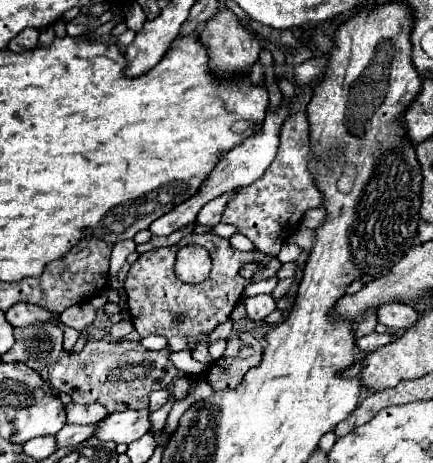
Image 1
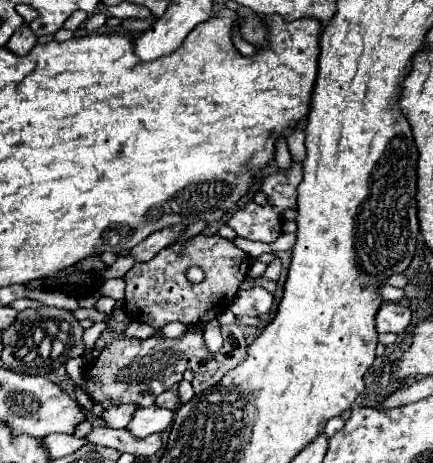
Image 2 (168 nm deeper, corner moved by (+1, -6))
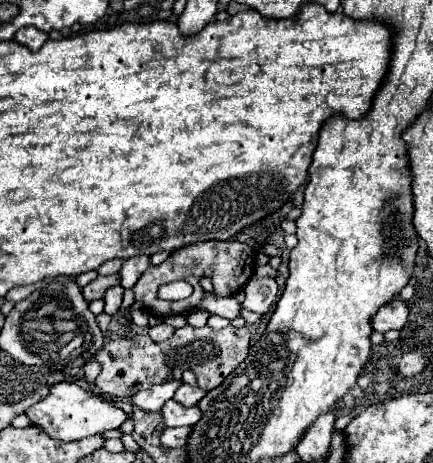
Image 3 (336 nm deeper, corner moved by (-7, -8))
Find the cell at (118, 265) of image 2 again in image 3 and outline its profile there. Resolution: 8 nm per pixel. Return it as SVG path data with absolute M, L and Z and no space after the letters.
M112 274L112 276L98 276L96 280L92 280L90 284L86 284L82 288L82 294L88 302L92 300L98 300L104 296L104 292L110 288L110 286L116 286L118 284L118 274Z

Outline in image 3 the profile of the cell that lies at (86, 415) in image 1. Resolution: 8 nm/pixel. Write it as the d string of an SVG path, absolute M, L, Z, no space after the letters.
M166 380L162 384L156 384L144 392L138 392L134 398L132 398L132 404L134 406L140 406L144 408L146 412L158 412L162 410L164 402L170 400L174 396L174 392L178 390L178 386L182 386L184 380Z

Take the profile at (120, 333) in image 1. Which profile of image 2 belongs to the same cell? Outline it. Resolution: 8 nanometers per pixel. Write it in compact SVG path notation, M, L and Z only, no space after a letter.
M130 322L128 328L122 334L126 338L140 338L140 340L144 340L144 338L152 336L152 328L148 324L144 324L144 322Z

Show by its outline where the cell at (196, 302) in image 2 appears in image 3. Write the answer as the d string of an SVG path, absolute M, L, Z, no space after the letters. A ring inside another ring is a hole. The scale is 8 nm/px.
M228 240L228 242L196 242L190 246L184 246L176 252L172 252L160 266L150 266L140 280L134 284L134 294L138 302L146 304L146 310L156 314L156 316L170 316L170 314L186 314L192 308L196 308L204 296L204 290L200 286L200 280L204 276L210 278L214 292L218 296L232 296L234 292L238 292L240 288L244 288L244 284L254 276L254 268L256 268L256 248L236 242L236 240ZM174 280L186 280L192 284L194 292L190 298L186 300L160 300L158 298L158 288L162 284L174 282Z

